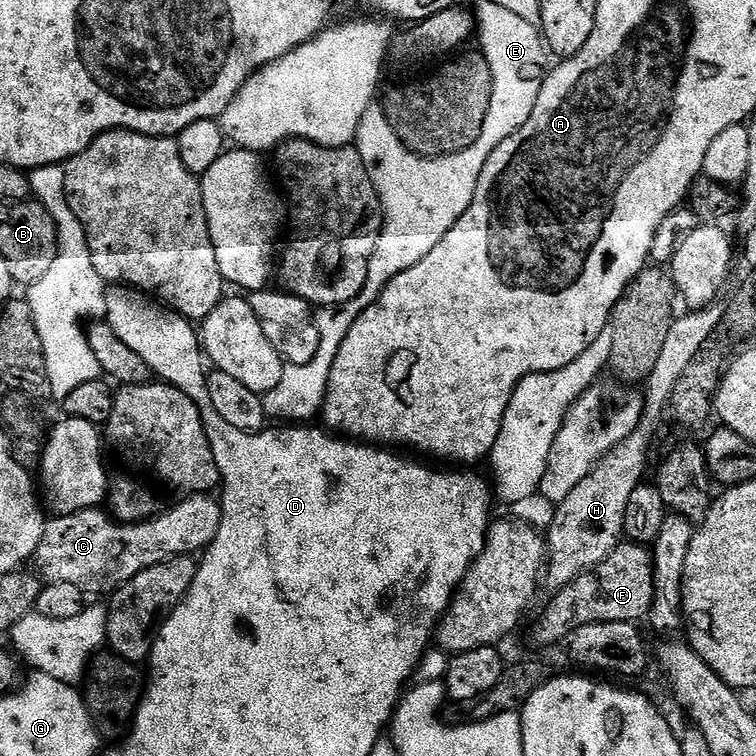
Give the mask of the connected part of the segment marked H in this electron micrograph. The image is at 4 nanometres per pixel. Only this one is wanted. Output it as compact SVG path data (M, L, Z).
M631 434L628 435L557 505L553 524L546 532L550 561L544 574L545 585L547 582L554 592L569 587L577 577L607 560L623 541L626 506L643 483L648 467L642 458L642 450L636 450L638 443Z

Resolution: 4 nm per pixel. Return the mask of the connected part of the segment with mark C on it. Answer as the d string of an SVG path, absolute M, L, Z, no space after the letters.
M208 494L188 496L172 508L141 519L141 524L115 524L100 511L104 510L93 506L81 512L56 514L45 523L34 564L47 583L78 586L85 594L112 594L147 568L178 556L203 553L220 530L220 505Z

